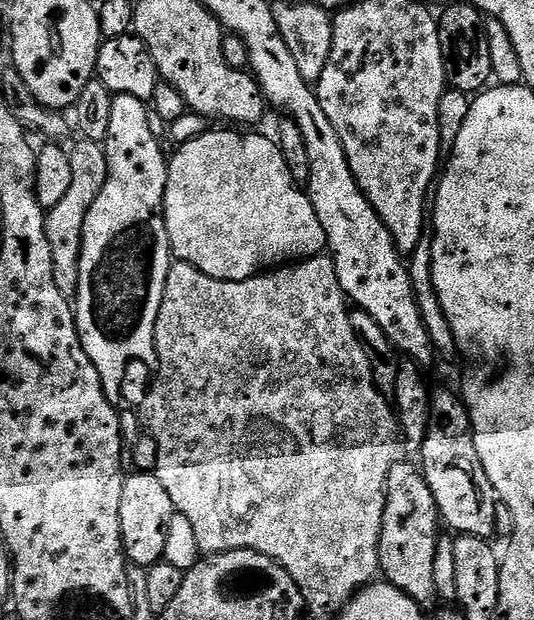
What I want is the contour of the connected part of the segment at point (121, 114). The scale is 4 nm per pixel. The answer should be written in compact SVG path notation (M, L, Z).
M119 93L113 98L111 127L107 127L103 142L107 155L107 183L103 183L103 191L99 191L95 203L91 203L91 211L87 211L87 223L83 225L83 247L79 255L79 287L75 298L77 334L99 371L107 399L115 407L120 406L121 388L125 385L129 364L141 361L144 357L153 359L157 356L155 327L171 264L165 222L165 188L169 163L167 153L161 150L162 142L151 131L150 112L150 106L135 99L135 95Z

